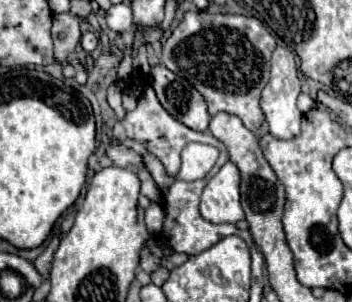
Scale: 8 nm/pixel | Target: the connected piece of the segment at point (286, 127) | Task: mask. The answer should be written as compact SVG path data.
M278 47L272 53L272 77L270 77L270 83L266 85L266 89L262 91L262 101L260 101L266 121L268 121L268 127L270 127L270 133L276 139L292 139L292 137L300 135L302 113L296 107L298 93L300 93L300 81L298 81L294 53L288 47Z

